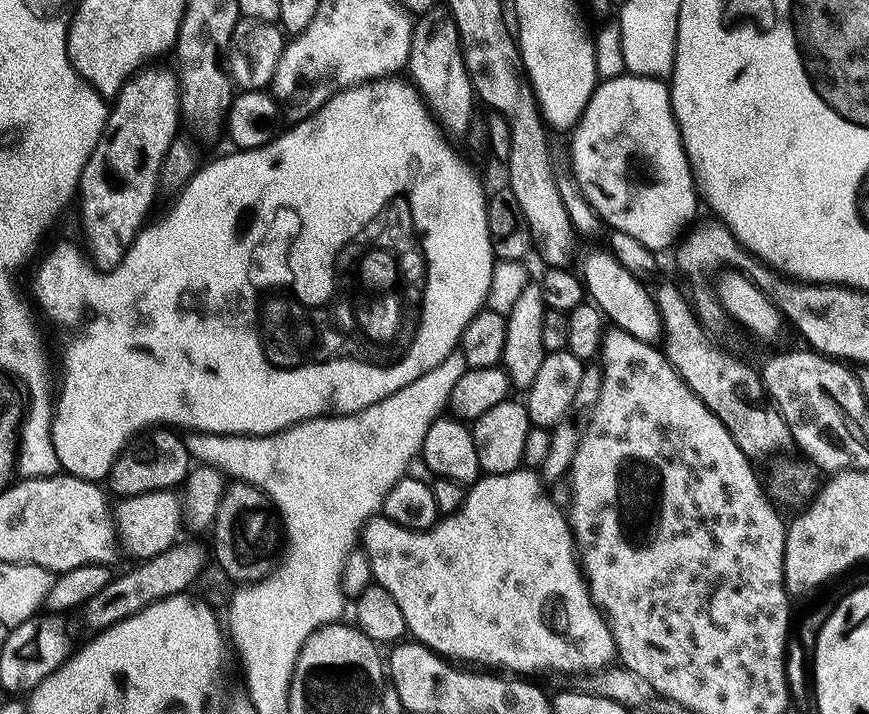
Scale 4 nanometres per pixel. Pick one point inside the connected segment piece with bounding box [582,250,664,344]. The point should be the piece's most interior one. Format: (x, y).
(621, 296)

